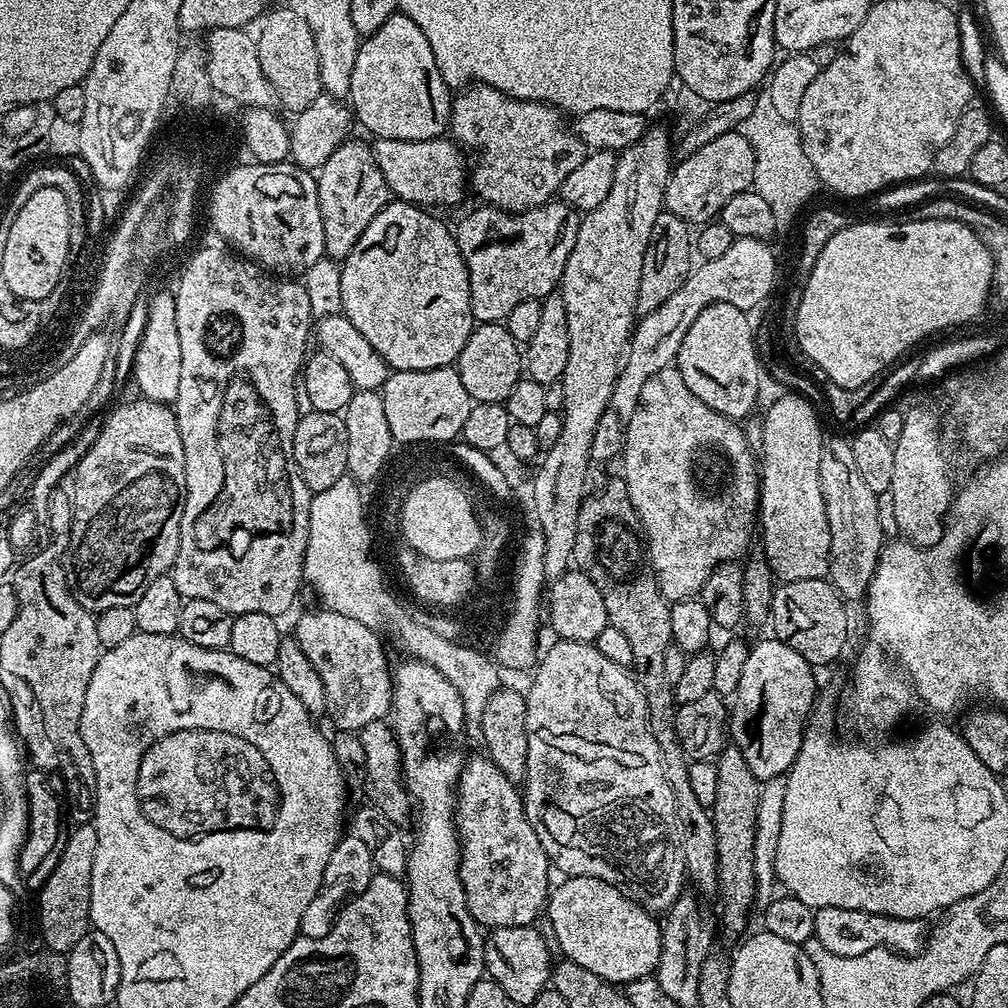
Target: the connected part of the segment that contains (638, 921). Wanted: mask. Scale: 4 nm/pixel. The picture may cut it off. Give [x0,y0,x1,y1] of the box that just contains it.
[546,876,662,986]

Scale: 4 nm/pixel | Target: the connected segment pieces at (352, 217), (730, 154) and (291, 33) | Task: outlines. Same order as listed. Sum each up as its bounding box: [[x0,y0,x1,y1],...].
[[315,138,390,262],[664,130,755,226],[257,7,322,114]]

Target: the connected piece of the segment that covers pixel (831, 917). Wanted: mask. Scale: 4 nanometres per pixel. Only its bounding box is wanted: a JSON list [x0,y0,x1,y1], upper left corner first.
[814,906,930,958]

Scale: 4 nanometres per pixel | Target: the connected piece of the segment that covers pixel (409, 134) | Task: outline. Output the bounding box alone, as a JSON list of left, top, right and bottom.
[346,14,453,140]

